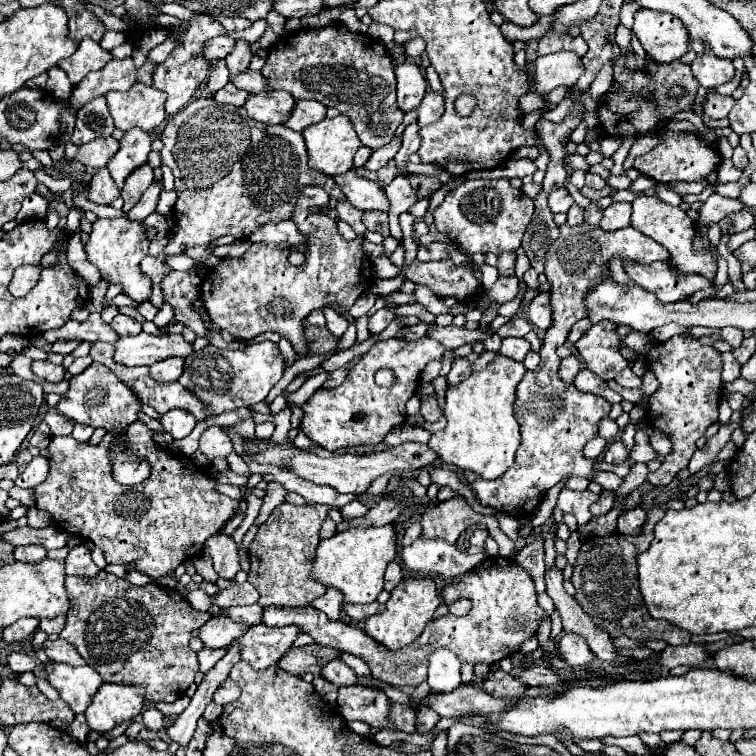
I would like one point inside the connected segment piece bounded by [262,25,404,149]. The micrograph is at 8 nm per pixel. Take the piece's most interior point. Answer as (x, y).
(354, 73)

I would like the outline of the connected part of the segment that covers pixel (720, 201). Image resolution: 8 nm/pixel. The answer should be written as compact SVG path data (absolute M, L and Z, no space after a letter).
M712 193L708 197L708 201L700 207L700 221L698 225L712 225L722 221L728 213L738 213L742 211L746 205L740 199L730 199L730 197L722 197L718 193Z

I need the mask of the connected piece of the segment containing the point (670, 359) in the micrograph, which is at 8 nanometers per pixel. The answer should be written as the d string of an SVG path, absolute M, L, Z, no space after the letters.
M676 335L668 341L654 343L646 359L650 371L660 383L656 393L652 393L648 399L646 419L672 441L672 453L666 455L658 471L648 473L646 481L652 485L668 485L674 475L688 465L696 451L696 441L712 423L718 421L718 401L722 397L722 357L718 349L700 345L700 341L694 337Z

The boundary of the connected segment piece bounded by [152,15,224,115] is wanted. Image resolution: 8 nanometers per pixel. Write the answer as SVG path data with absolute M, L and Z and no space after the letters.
M196 15L194 19L190 19L190 25L186 25L186 27L170 27L170 37L176 37L178 29L186 31L184 39L182 39L180 47L176 47L172 51L172 55L164 63L158 65L158 69L154 73L154 83L152 83L156 89L160 89L160 91L164 91L168 95L168 99L166 99L166 113L168 115L178 113L190 101L190 97L196 93L196 89L204 83L204 79L208 77L210 61L206 61L200 55L204 41L208 41L208 39L224 33L224 27L216 19L212 19L208 15Z

